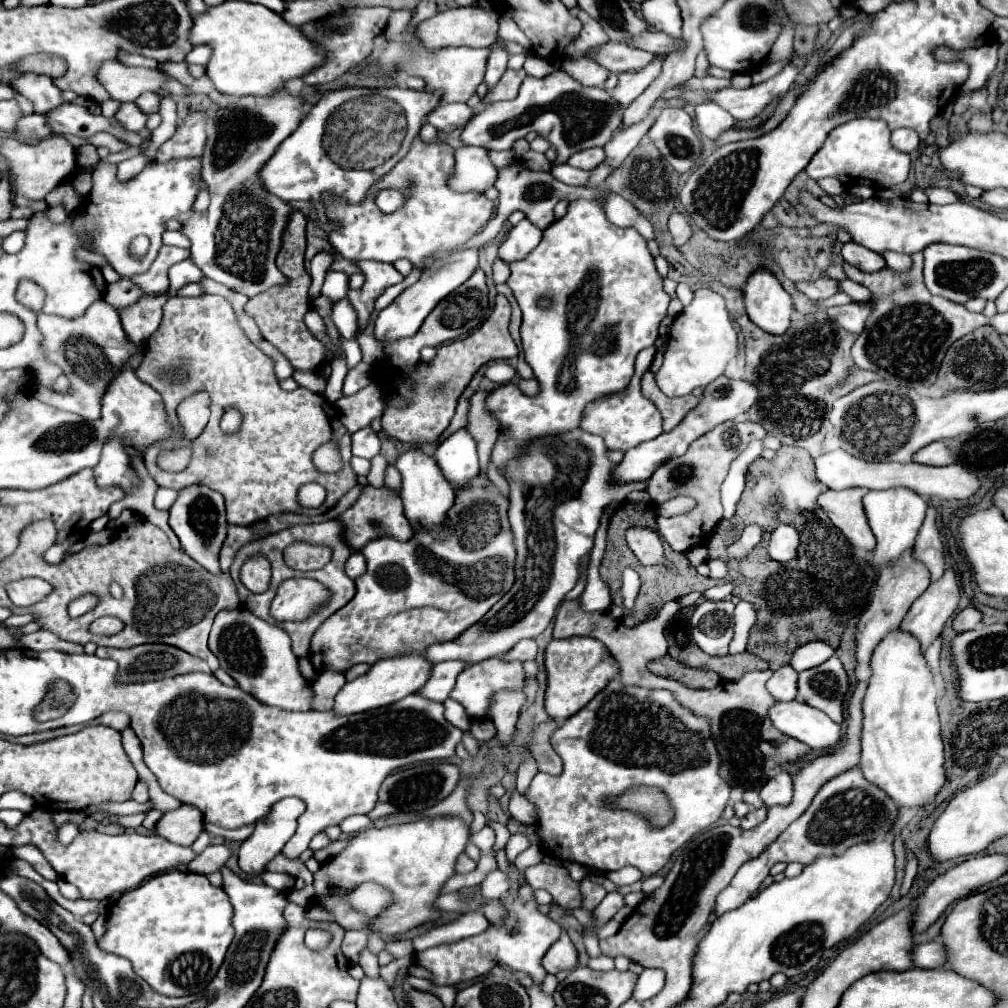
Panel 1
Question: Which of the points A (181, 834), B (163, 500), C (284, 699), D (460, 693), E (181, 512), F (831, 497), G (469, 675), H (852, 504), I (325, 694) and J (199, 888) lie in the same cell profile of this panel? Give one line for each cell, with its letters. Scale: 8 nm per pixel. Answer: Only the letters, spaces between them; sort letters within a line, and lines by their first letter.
A
B
C
D G
E
F H
I
J

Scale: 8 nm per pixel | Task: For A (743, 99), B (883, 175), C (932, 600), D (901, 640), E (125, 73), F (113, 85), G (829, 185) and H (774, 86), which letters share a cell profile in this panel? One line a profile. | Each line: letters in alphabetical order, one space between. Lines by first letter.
A H
B
C
D
E F
G

